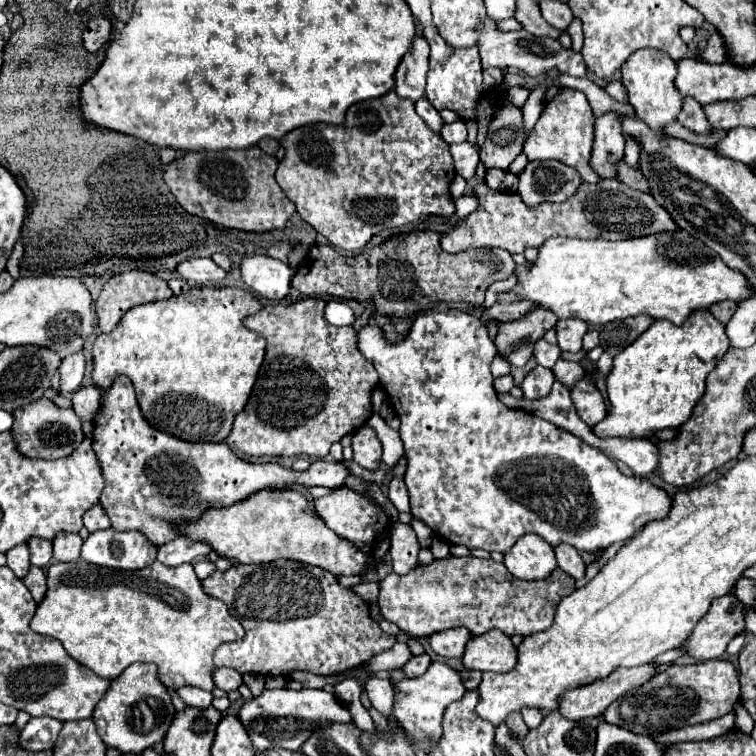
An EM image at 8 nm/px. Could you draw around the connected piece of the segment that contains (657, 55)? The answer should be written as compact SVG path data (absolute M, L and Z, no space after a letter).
M644 48L636 50L620 68L622 72L622 84L628 90L628 102L636 108L636 116L642 118L648 126L664 128L668 122L676 118L682 106L682 98L676 94L674 78L676 78L676 62L662 54L660 50Z

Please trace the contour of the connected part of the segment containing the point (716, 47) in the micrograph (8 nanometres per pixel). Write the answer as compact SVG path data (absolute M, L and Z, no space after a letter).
M714 32L714 34L708 38L708 44L706 44L706 48L698 54L698 60L708 62L708 64L722 64L722 62L726 60L724 44L722 44L720 34Z

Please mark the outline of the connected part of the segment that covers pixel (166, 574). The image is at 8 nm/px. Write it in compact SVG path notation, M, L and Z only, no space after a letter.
M76 560L50 564L46 568L46 578L48 590L44 600L38 604L30 628L42 636L60 640L68 656L106 680L114 680L124 668L134 662L150 662L158 668L158 680L172 690L178 690L182 686L198 686L212 692L214 650L222 642L244 638L244 628L236 618L228 614L226 606L218 602L218 598L208 598L204 594L192 564L164 566L162 562L154 562L148 568L126 572Z

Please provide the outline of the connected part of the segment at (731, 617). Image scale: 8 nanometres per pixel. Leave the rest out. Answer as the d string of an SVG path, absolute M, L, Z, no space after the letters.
M734 594L716 598L708 614L696 624L688 640L680 646L686 656L704 662L718 660L726 652L728 642L744 630L742 602Z

